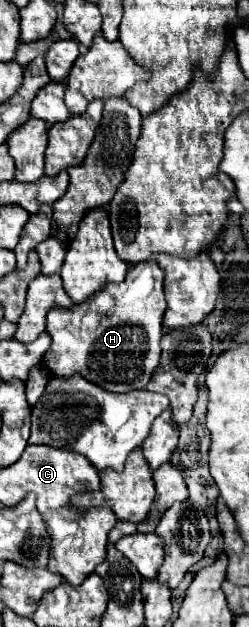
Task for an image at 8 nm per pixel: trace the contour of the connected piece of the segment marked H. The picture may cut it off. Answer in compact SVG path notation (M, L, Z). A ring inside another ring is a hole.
M151 259L135 265L123 283L107 285L81 305L51 309L51 313L47 313L51 347L41 361L49 377L81 375L113 393L145 389L161 359L161 323L167 309L163 282L163 271L157 261Z

